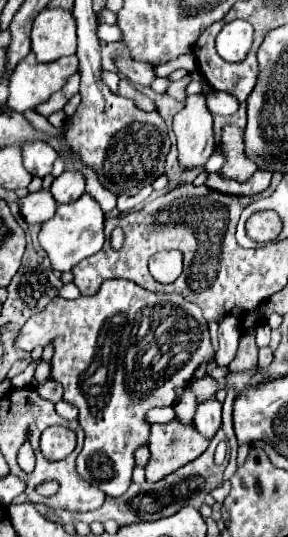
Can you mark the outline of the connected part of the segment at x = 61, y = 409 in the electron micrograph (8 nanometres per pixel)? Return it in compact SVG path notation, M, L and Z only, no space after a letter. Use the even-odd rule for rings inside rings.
M64 400L56 404L56 412L58 412L62 418L66 418L66 420L76 420L76 418L78 418L76 406L70 406L70 404L64 402Z

